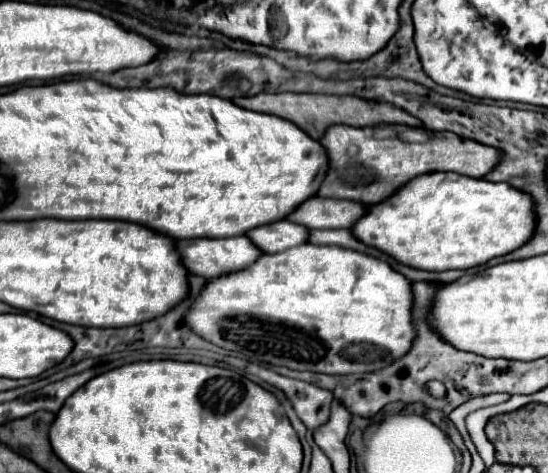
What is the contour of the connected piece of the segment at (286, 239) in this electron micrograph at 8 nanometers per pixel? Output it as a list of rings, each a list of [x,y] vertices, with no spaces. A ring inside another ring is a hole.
[[[279,220],[277,224],[265,224],[261,228],[253,228],[253,232],[247,232],[245,236],[265,254],[281,252],[299,244],[307,242],[309,230],[301,228],[299,224],[293,224],[289,220]]]

